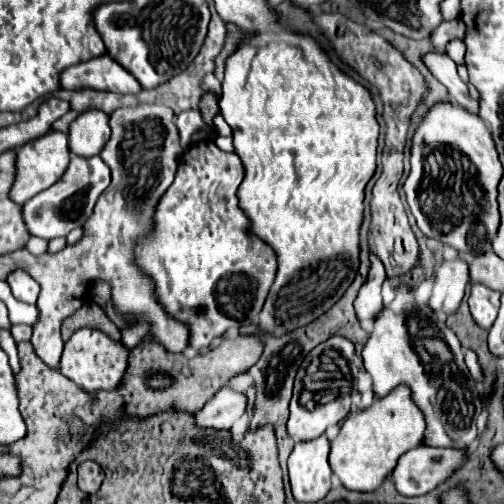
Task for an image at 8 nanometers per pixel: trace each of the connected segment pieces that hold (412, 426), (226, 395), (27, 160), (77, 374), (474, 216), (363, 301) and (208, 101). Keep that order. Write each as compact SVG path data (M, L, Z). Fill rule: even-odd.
M402 384L386 398L376 398L372 406L350 414L342 422L338 436L332 440L330 466L348 490L374 492L382 484L382 480L394 470L398 458L404 452L424 446L424 436L424 412L416 408L416 402L412 400L412 390Z
M224 388L212 400L208 400L208 404L204 404L202 410L198 410L192 416L196 424L200 424L200 428L230 430L234 422L244 414L244 410L246 410L244 394Z
M50 130L48 134L30 140L28 144L18 148L18 160L16 160L16 182L10 190L10 198L16 204L24 204L28 198L36 196L38 192L50 188L68 168L70 164L70 148L68 148L68 136L60 130Z
M80 328L72 334L72 338L64 344L64 352L60 358L60 374L72 380L76 386L80 386L90 396L98 390L112 390L120 384L126 368L128 368L128 356L130 348L126 348L122 342L112 340L108 334L96 328Z
M436 102L428 112L422 116L418 128L412 136L410 148L410 174L404 182L404 194L410 206L410 212L416 218L418 228L444 244L450 244L460 254L484 254L492 250L490 242L496 236L500 214L496 202L496 186L502 178L502 164L498 160L498 152L488 132L484 120L466 108L458 108L456 102Z
M370 252L370 272L368 272L368 278L366 282L362 284L360 292L358 292L358 298L354 302L354 308L356 308L356 314L360 320L368 318L372 320L380 310L382 310L382 282L386 280L386 272L384 272L384 264L380 264L380 258Z
M206 94L206 96L202 98L200 112L202 112L204 120L206 120L208 124L212 124L212 118L214 118L214 114L218 112L218 98L216 98L214 94Z

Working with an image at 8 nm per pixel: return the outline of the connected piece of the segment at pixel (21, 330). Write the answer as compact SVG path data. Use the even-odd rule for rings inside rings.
M26 324L12 326L10 332L12 332L12 336L14 336L16 342L28 342L32 338L32 326L26 326Z

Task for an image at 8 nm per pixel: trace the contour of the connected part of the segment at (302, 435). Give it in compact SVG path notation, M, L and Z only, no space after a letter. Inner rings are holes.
M332 336L326 342L318 344L300 364L294 382L294 396L290 400L290 420L288 434L300 440L312 440L326 432L328 426L342 422L352 406L352 386L354 376L350 362L354 360L354 344L344 336Z

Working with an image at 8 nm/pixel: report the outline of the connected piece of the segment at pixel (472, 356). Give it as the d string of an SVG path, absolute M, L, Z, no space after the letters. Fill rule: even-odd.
M466 350L466 366L468 366L468 370L470 370L470 374L476 378L476 380L484 380L484 372L482 372L482 364L480 364L480 360L478 360L478 356L476 356L476 352L474 350Z

